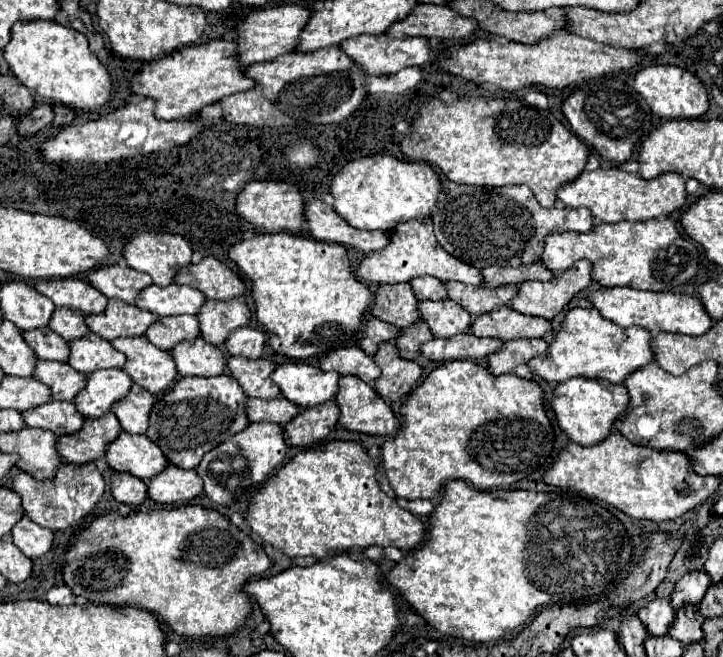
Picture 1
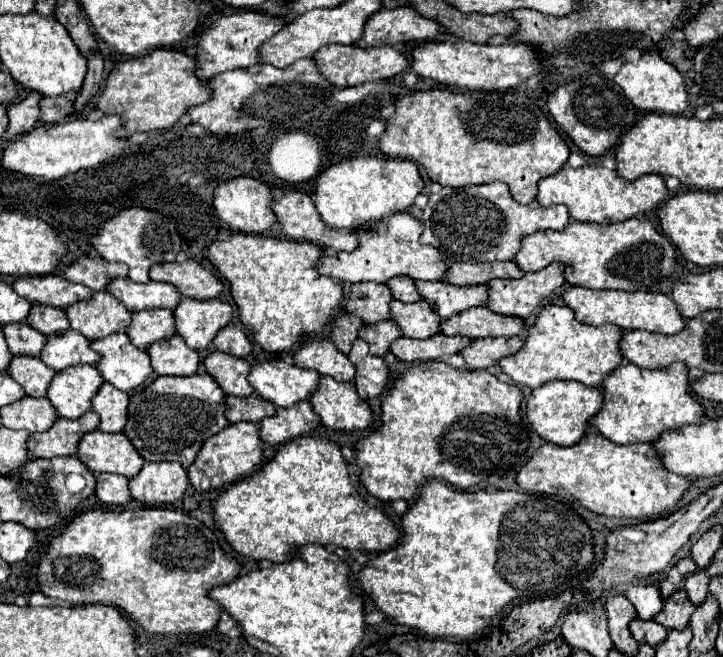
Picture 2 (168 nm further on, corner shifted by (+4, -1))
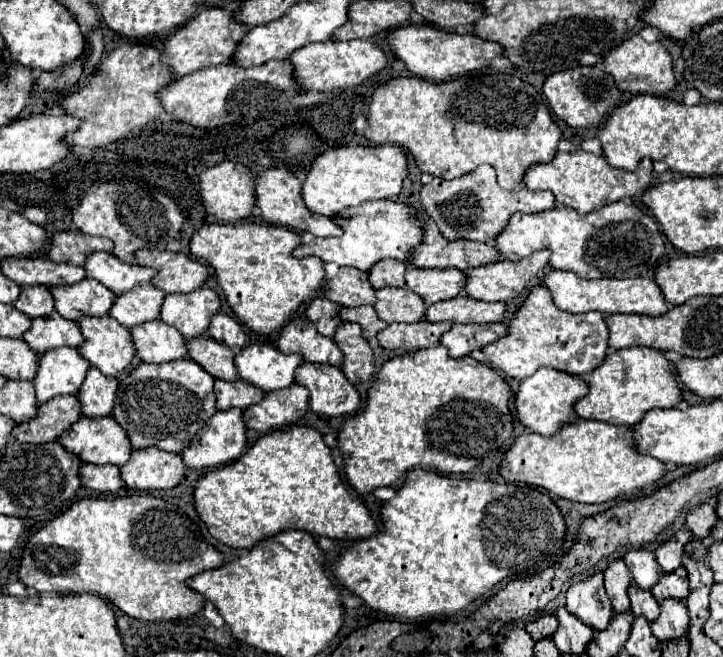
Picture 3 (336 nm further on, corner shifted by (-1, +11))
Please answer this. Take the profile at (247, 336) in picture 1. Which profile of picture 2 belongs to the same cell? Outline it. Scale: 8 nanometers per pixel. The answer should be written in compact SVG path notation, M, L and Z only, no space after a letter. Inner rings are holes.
M229 324L229 326L221 328L221 332L217 332L217 336L213 338L213 346L217 350L221 350L225 354L231 354L231 356L237 356L237 358L245 358L253 348L247 334L235 324Z

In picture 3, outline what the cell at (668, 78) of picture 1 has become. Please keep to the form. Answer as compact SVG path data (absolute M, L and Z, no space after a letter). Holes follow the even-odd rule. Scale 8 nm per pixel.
M634 34L630 40L624 40L616 46L606 58L604 68L608 74L614 76L614 82L622 92L632 94L666 94L676 86L672 56L660 46L660 42L646 42L642 36Z

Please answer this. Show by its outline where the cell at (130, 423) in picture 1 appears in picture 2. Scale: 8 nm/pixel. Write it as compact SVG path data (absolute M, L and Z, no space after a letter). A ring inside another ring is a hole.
M103 382L97 390L97 396L93 396L93 412L99 414L99 430L101 432L123 432L125 418L127 418L127 404L129 396L117 388L113 388L109 382Z

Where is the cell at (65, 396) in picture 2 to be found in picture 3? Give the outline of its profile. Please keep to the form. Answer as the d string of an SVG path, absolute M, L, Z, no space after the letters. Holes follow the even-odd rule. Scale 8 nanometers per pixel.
M56 348L40 356L40 366L34 378L36 398L44 404L54 396L78 394L90 362L74 348Z

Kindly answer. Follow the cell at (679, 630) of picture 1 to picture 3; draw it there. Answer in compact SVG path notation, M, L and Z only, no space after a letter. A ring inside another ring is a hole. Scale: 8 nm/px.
M676 568L670 576L662 574L662 580L658 580L658 584L650 590L652 596L662 602L662 600L686 600L690 590L688 590L688 572L686 568Z

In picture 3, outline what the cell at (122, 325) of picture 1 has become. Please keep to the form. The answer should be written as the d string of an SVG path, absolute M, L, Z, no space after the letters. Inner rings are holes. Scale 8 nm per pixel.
M86 278L72 286L50 288L54 294L54 306L58 314L68 314L64 318L78 322L84 316L106 316L118 298L110 288L98 280Z

